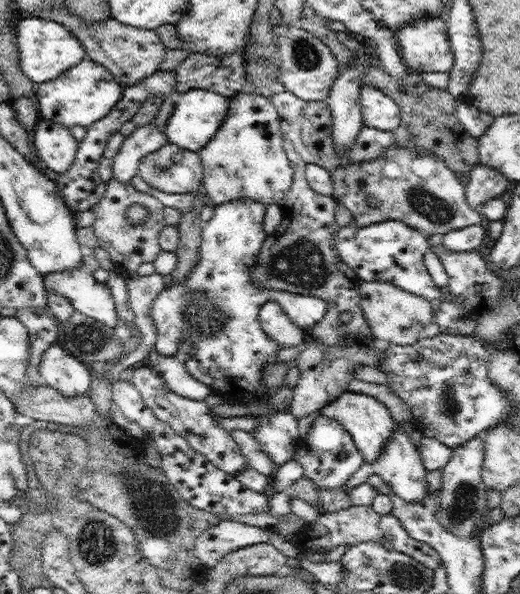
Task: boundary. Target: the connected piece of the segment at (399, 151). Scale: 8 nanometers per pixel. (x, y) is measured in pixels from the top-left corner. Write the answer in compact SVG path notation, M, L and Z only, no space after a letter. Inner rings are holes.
M394 144L379 159L341 163L331 174L333 198L352 213L356 227L399 220L415 231L440 238L451 231L485 222L481 212L469 205L465 186L455 173L440 157L428 151L411 151ZM369 195L379 201L379 206L373 208L367 204Z

